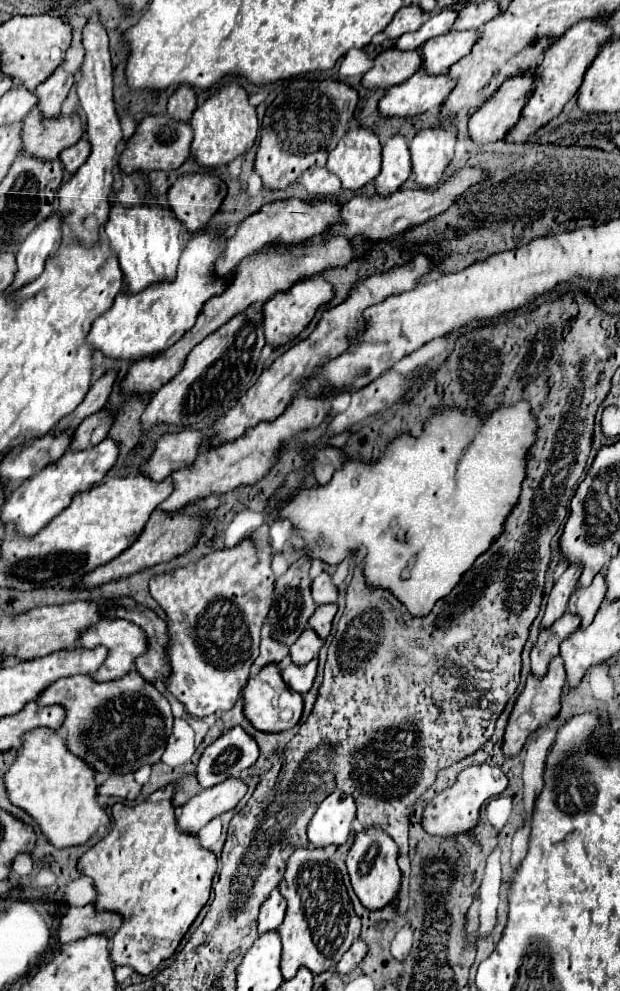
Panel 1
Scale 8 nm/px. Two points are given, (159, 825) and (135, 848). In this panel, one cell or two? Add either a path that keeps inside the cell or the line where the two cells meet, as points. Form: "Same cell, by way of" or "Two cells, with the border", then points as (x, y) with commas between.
Same cell, by way of (139, 835), (136, 847)

